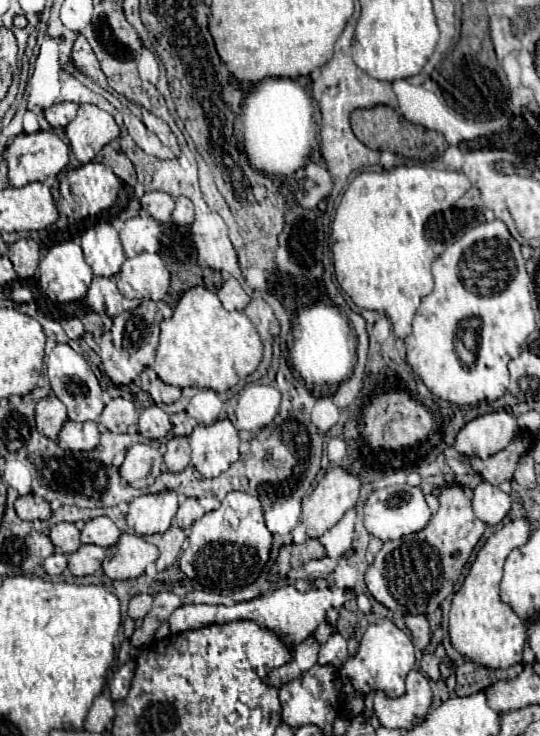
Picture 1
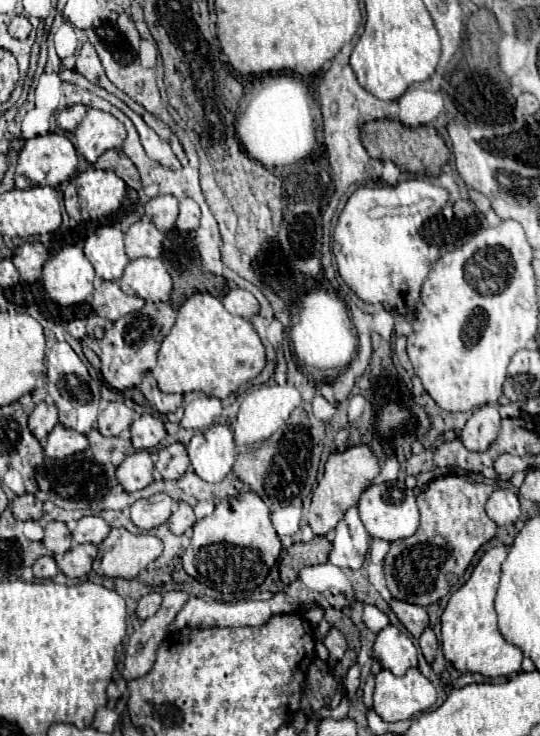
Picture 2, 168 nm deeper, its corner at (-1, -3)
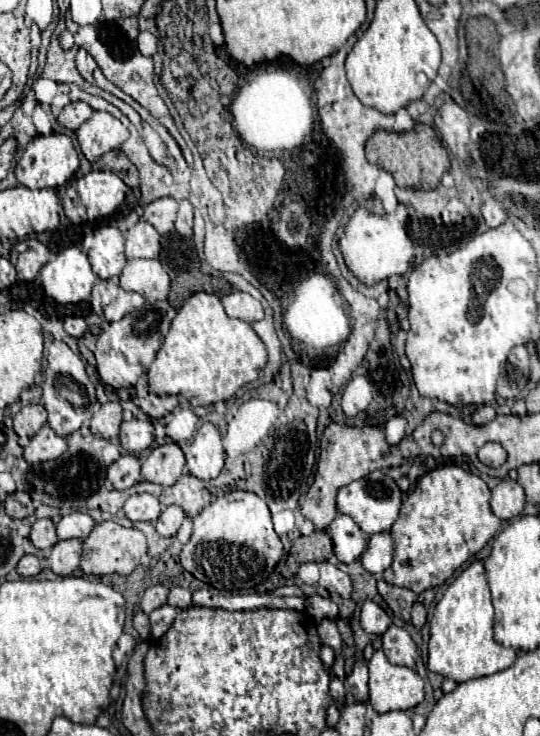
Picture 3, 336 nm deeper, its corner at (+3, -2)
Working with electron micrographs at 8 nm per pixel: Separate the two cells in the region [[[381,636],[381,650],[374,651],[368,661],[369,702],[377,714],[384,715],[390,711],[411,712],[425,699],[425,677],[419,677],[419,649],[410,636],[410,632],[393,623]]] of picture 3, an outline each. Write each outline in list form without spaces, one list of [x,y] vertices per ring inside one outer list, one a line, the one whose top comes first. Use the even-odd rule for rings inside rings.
[[[392,623],[380,636],[381,650],[392,665],[417,669],[415,661],[420,661],[419,649],[408,630]]]
[[[382,650],[374,651],[371,660],[368,661],[368,687],[369,702],[377,714],[384,715],[390,711],[411,712],[425,699],[425,677],[419,677],[419,669],[392,665]]]

